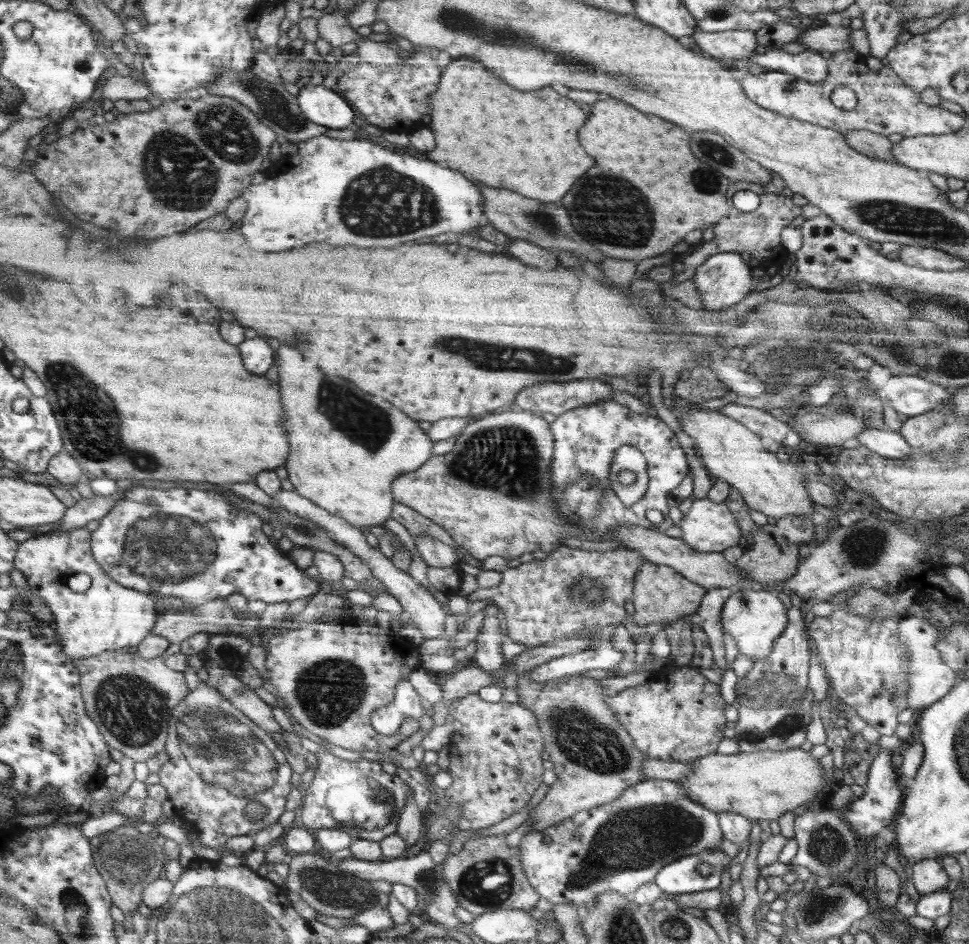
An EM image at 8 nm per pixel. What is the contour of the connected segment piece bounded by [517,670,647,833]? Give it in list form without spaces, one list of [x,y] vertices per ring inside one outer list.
[[[528,671],[520,672],[518,675],[518,705],[521,705],[523,708],[529,709],[532,713],[536,714],[537,721],[540,722],[541,732],[545,734],[545,748],[548,753],[550,753],[550,761],[554,763],[554,772],[556,773],[557,779],[549,788],[547,794],[540,800],[540,803],[532,809],[532,812],[528,814],[528,820],[526,822],[530,825],[530,830],[528,833],[536,833],[536,832],[545,832],[548,828],[554,827],[556,824],[563,823],[567,819],[573,818],[577,815],[578,812],[585,811],[602,804],[610,803],[610,801],[617,799],[618,796],[622,795],[622,791],[626,790],[628,787],[634,786],[636,783],[642,782],[642,780],[646,779],[645,776],[645,768],[642,768],[642,762],[644,762],[647,758],[644,753],[640,753],[636,746],[633,744],[633,738],[628,734],[628,730],[624,729],[620,722],[616,722],[616,717],[613,716],[613,710],[608,708],[606,704],[604,704],[604,696],[606,696],[606,692],[604,692],[604,688],[600,688],[598,684],[592,684],[592,679],[586,680],[582,679],[580,676],[570,675],[570,678],[560,681],[545,681],[545,682],[534,682],[530,681],[527,676]]]

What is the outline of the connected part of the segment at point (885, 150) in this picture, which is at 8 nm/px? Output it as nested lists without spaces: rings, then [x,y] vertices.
[[[853,130],[844,134],[848,143],[866,156],[877,157],[878,160],[896,161],[893,147],[887,136],[879,135],[870,130]]]

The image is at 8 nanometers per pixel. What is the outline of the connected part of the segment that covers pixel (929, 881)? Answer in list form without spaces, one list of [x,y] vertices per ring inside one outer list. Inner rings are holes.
[[[922,859],[914,863],[912,882],[920,895],[946,889],[949,876],[936,859]]]

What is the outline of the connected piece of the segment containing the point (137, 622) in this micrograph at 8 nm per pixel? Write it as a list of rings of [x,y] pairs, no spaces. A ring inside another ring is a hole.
[[[84,526],[72,532],[52,531],[34,536],[21,543],[17,559],[12,562],[16,569],[24,573],[29,583],[28,588],[41,596],[55,615],[53,626],[57,629],[60,643],[75,662],[98,656],[102,652],[122,650],[126,646],[140,646],[156,627],[160,614],[156,608],[155,594],[128,588],[106,572],[94,556],[93,534],[94,532]],[[80,572],[89,574],[92,578],[92,586],[85,592],[75,592],[70,588],[70,578]]]

